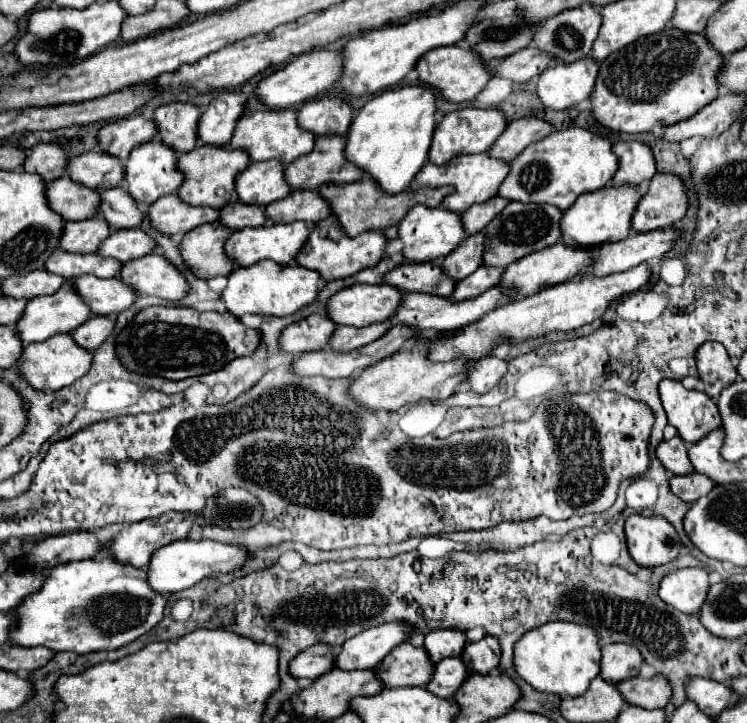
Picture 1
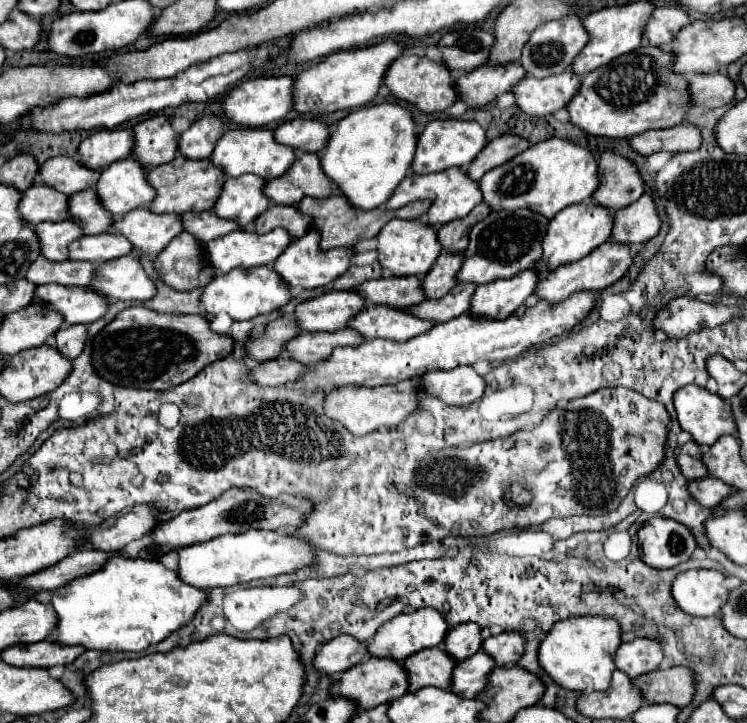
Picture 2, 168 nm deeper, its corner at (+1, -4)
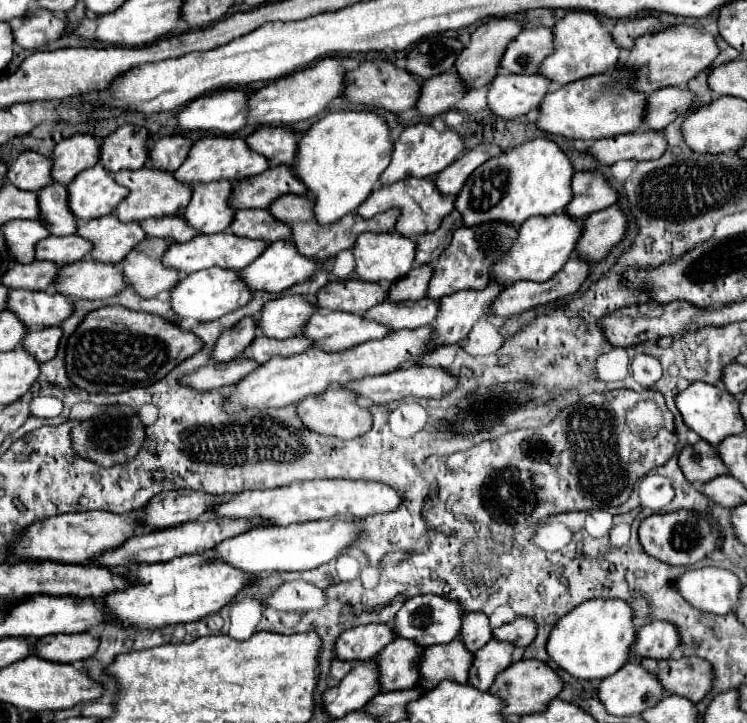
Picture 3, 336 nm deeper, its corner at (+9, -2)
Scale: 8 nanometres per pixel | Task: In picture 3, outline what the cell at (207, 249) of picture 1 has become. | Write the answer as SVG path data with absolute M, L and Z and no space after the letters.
M144 239L124 257L122 273L126 285L130 285L142 299L170 291L170 287L178 283L178 273L162 267L162 255L170 245L172 243L162 243L160 239Z

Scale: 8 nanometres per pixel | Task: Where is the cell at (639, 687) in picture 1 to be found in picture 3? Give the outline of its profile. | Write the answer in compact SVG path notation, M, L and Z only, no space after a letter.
M682 657L682 659L642 659L642 667L658 675L660 683L694 703L702 701L714 685L714 669L706 659Z

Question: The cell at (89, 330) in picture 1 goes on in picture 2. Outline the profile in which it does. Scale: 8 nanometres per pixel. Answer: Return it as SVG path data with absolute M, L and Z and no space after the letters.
M66 325L54 335L54 343L60 353L64 353L68 359L76 359L86 345L88 327L86 325Z

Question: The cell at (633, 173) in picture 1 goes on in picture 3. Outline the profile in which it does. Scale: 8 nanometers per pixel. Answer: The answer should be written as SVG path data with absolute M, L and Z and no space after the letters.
M578 171L572 177L572 191L574 197L566 205L564 213L572 219L586 219L590 213L606 209L618 201L618 193L610 187L604 175Z

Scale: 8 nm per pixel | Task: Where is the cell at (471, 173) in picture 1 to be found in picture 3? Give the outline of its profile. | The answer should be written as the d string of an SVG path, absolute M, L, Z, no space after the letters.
M402 179L394 185L386 185L386 187L378 187L376 191L372 191L370 199L366 199L366 203L362 203L362 207L358 207L358 215L362 215L364 219L370 219L378 213L384 213L388 209L400 209L400 217L396 221L394 233L398 231L398 235L404 237L418 237L422 233L432 233L438 229L438 225L442 223L444 215L448 215L454 209L454 197L444 197L438 193L438 189L434 187L432 179Z

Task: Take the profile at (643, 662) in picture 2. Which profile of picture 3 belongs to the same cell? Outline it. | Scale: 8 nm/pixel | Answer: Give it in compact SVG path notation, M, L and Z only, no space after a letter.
M652 621L640 627L636 643L632 647L632 657L666 659L678 645L680 645L680 633L676 625L668 621Z

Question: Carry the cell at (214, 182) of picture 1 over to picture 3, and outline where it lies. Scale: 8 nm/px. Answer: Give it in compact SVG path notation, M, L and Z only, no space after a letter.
M142 167L136 171L118 171L114 173L114 179L118 185L128 189L128 195L120 201L120 205L114 209L114 215L128 223L128 221L142 221L148 217L170 217L182 215L182 207L186 207L186 199L190 199L190 185L182 185L174 179L174 175L150 167Z

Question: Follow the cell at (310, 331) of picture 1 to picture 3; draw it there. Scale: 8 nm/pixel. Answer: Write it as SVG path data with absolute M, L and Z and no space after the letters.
M246 317L246 319L238 321L232 329L226 329L218 337L210 357L214 361L218 361L218 363L236 359L254 341L256 331L258 331L258 327L256 327L256 319L254 317Z

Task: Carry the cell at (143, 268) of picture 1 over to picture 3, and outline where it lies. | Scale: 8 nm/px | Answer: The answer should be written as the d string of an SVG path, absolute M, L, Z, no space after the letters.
M82 259L64 265L54 281L54 289L76 299L108 299L124 289L122 271L116 265Z

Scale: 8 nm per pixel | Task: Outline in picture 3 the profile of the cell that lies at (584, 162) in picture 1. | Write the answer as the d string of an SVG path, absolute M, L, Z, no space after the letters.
M534 139L482 163L456 195L454 209L462 215L464 227L474 227L486 221L500 221L516 227L534 215L562 213L572 199L572 175L574 169L568 157L554 141Z

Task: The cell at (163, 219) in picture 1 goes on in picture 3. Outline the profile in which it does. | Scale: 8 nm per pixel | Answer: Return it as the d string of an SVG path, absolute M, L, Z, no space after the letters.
M104 215L100 219L80 223L76 233L92 243L92 259L112 265L120 263L126 257L126 251L132 251L134 243L140 243L146 237L138 223L122 223L116 215Z

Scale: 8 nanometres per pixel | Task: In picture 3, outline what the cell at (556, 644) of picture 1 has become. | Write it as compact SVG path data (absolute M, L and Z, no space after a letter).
M590 599L564 615L550 633L548 655L550 661L566 669L570 675L588 681L600 681L614 675L630 661L630 647L636 639L634 611L622 599Z

